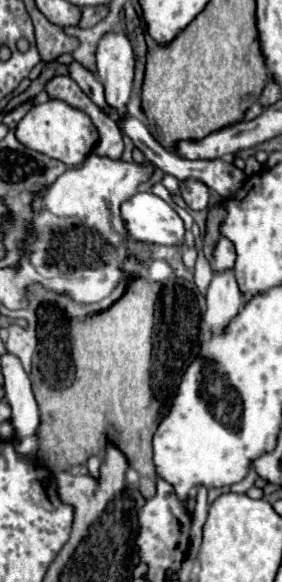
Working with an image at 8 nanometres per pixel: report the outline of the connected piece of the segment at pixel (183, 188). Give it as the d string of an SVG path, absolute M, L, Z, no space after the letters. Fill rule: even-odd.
M188 179L188 181L182 181L180 185L180 195L182 199L186 201L186 205L194 211L202 211L202 209L208 209L208 201L210 201L210 191L204 183L200 181L194 181L194 179Z

